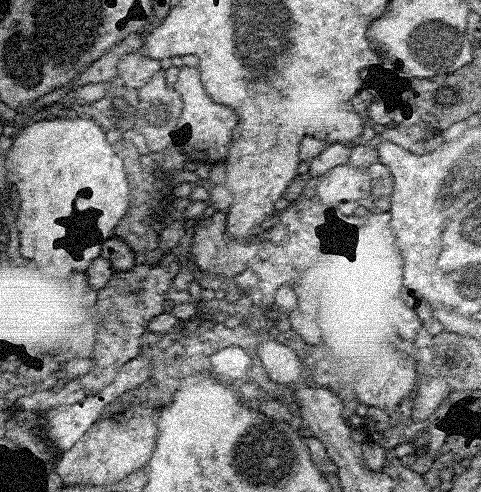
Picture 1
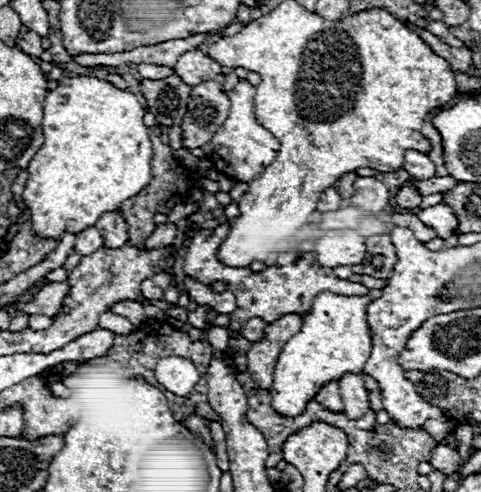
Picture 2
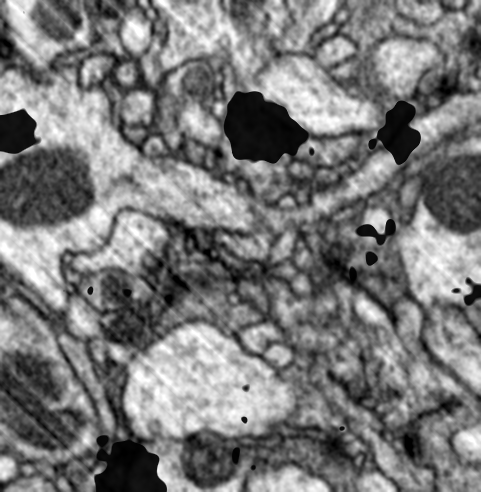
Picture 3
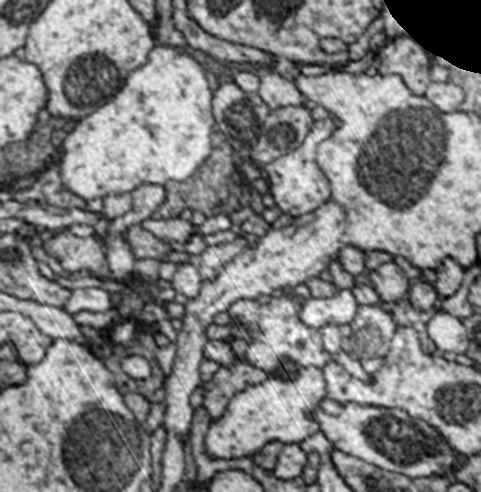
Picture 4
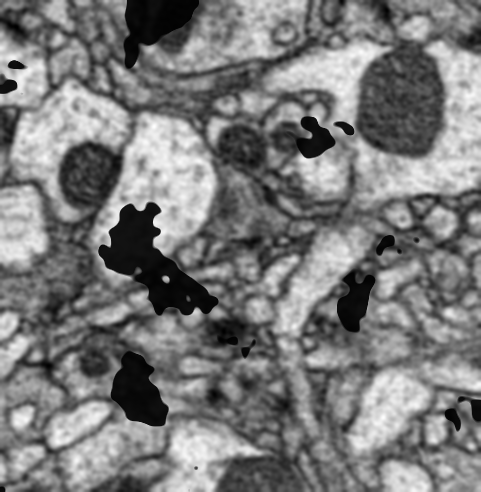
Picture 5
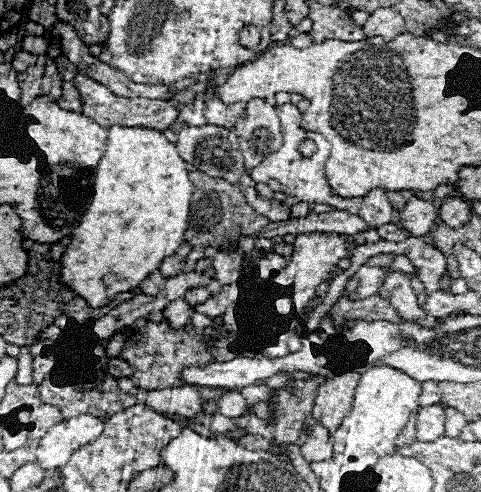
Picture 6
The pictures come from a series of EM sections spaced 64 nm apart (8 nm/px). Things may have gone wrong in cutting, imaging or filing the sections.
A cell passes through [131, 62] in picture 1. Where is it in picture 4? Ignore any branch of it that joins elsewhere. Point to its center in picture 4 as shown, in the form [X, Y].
[276, 92]

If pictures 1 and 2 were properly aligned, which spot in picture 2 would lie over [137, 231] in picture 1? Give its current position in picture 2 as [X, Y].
[139, 215]

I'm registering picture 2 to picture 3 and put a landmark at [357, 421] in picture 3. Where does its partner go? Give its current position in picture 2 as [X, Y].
[0, 293]

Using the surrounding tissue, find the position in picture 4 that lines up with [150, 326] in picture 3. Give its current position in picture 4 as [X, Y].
[228, 133]

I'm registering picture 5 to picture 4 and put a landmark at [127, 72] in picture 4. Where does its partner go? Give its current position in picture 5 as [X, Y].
[116, 148]

